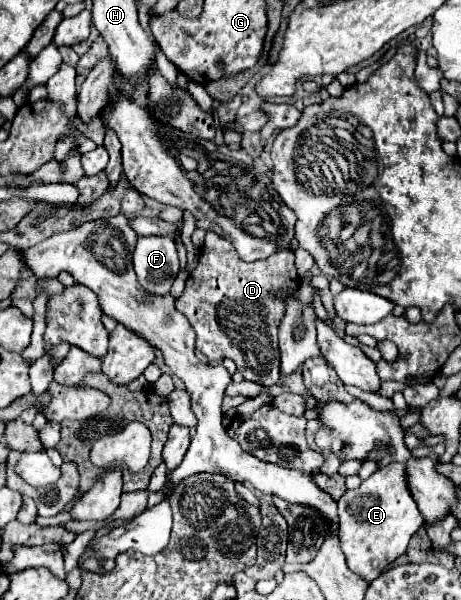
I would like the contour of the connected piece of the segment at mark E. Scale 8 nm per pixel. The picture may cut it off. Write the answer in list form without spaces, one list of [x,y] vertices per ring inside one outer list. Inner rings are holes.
[[[391,462],[379,468],[371,478],[363,480],[357,490],[347,490],[339,498],[339,540],[347,556],[347,566],[373,582],[393,560],[397,560],[411,536],[425,524],[423,514],[413,500],[407,482],[407,464]]]

